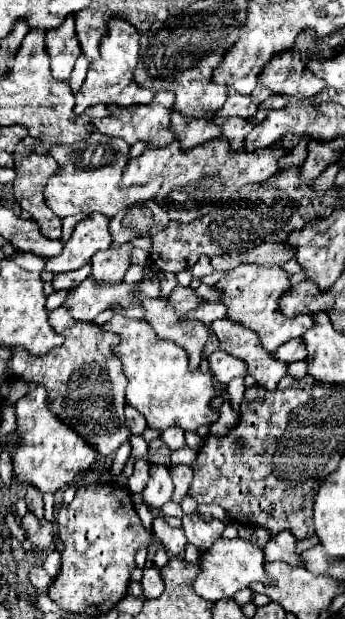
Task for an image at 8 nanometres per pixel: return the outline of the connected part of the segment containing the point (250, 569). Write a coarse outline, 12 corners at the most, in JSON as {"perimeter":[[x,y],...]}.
{"perimeter":[[215,540],[193,590],[211,602],[269,582],[251,540]]}

